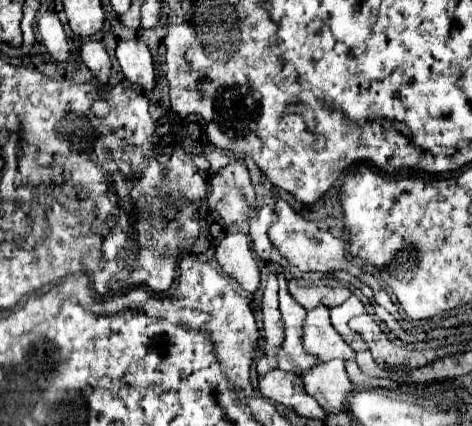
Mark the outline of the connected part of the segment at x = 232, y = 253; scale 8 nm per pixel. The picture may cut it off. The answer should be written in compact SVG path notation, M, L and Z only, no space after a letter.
M229 235L217 245L217 263L221 269L233 277L245 291L255 293L259 287L259 267L253 259L253 251L245 235Z

